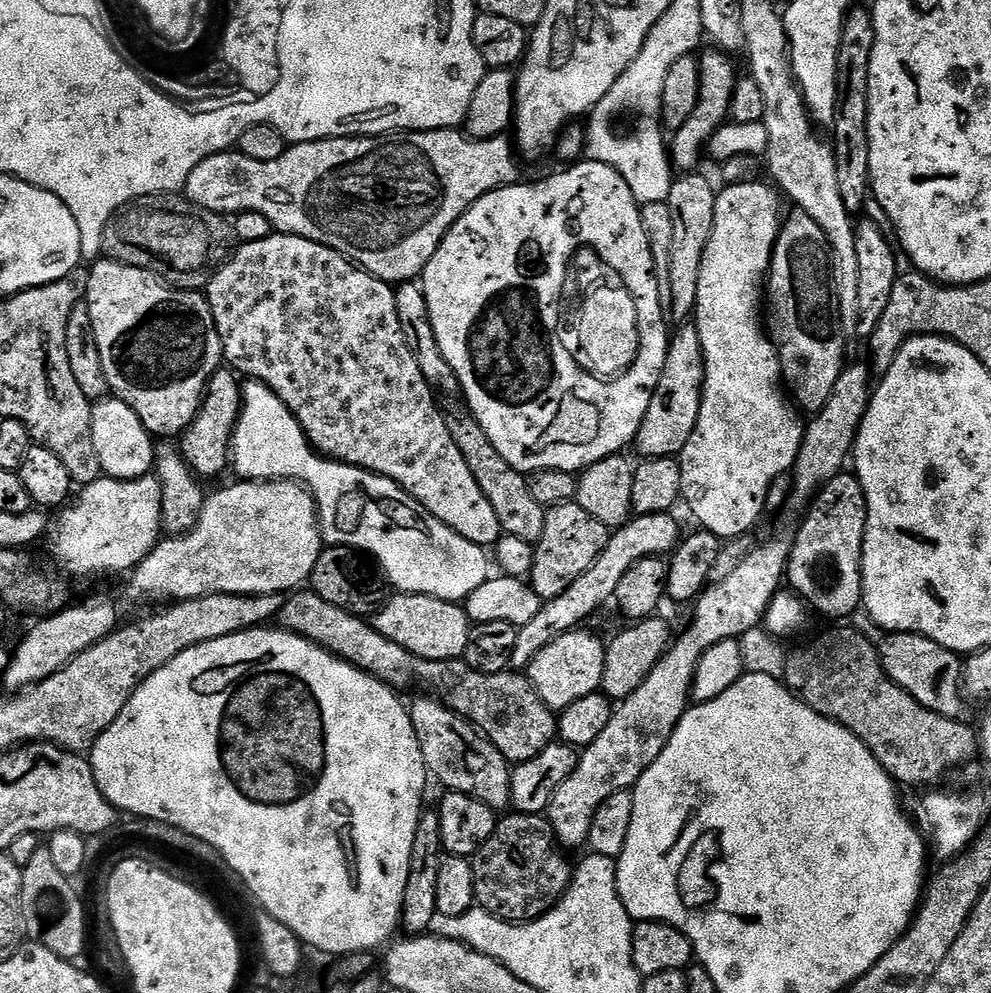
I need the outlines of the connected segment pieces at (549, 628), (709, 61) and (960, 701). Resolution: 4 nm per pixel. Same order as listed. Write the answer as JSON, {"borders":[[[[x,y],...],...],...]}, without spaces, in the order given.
{"borders":[[[[663,512],[662,514],[650,514],[649,516],[636,516],[623,524],[621,528],[615,529],[609,535],[608,545],[602,550],[602,554],[558,598],[545,600],[540,605],[538,614],[530,618],[530,622],[519,625],[514,650],[512,651],[511,667],[516,670],[527,669],[528,663],[538,654],[538,650],[545,648],[555,636],[562,632],[570,632],[581,627],[583,620],[588,620],[592,612],[596,612],[604,603],[611,601],[618,590],[618,582],[622,582],[622,574],[647,556],[667,557],[675,549],[682,539],[682,531],[676,525],[675,515]]],[[[711,50],[705,56],[699,57],[700,62],[700,101],[694,106],[694,114],[686,118],[682,127],[675,129],[670,136],[670,159],[673,169],[688,174],[706,152],[708,140],[720,126],[729,119],[732,111],[732,95],[736,89],[738,73],[732,65],[733,57],[727,52]]],[[[917,632],[887,633],[879,641],[878,651],[884,673],[895,684],[902,686],[910,698],[926,706],[926,710],[934,710],[934,714],[942,714],[951,720],[963,717],[966,697],[960,686],[962,660],[957,653],[946,650],[946,646],[938,646],[938,642],[920,636]]]]}

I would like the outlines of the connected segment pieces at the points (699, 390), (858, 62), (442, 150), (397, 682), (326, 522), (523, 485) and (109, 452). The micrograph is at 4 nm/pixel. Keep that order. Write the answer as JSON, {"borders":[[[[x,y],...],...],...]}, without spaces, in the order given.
{"borders":[[[[684,322],[677,328],[680,329],[677,332],[675,329],[668,342],[668,357],[662,378],[658,378],[658,386],[650,398],[650,407],[646,409],[646,418],[642,418],[642,426],[634,441],[634,448],[644,458],[679,457],[686,442],[690,442],[690,434],[694,434],[700,396],[704,393],[702,338],[698,338],[695,323]]],[[[853,7],[844,19],[842,42],[838,50],[838,98],[834,122],[830,126],[830,143],[836,153],[838,190],[846,210],[853,214],[865,211],[870,200],[870,142],[868,141],[868,79],[870,54],[874,50],[874,22],[867,7]]],[[[443,128],[433,132],[393,132],[382,136],[339,136],[333,140],[315,140],[285,147],[282,158],[274,158],[274,162],[254,162],[254,158],[246,158],[238,150],[219,152],[206,158],[198,166],[194,166],[194,170],[188,176],[188,181],[184,183],[182,192],[189,204],[194,204],[197,208],[205,208],[208,212],[217,214],[257,212],[262,214],[272,223],[273,229],[325,244],[327,248],[332,248],[347,256],[353,264],[366,269],[371,276],[376,276],[380,280],[385,280],[387,284],[395,286],[415,281],[423,273],[430,258],[434,258],[434,250],[438,250],[438,246],[444,241],[444,235],[456,225],[458,218],[462,218],[462,214],[466,214],[466,210],[470,210],[470,206],[474,206],[474,202],[478,202],[496,188],[515,184],[521,179],[520,168],[516,165],[516,160],[518,161],[518,156],[514,151],[513,141],[507,135],[495,136],[489,140],[474,140],[463,131]]],[[[297,590],[285,599],[278,624],[285,632],[298,634],[311,644],[339,656],[358,670],[369,672],[393,690],[421,684],[425,693],[435,693],[446,707],[475,724],[484,737],[494,742],[494,746],[498,746],[500,753],[513,765],[534,758],[557,739],[557,713],[540,701],[540,696],[529,684],[527,675],[519,671],[505,670],[483,676],[481,672],[469,668],[463,659],[418,658],[402,650],[398,642],[390,642],[390,638],[378,634],[365,617],[341,610],[339,606],[318,598],[318,594],[311,590]]],[[[248,382],[243,385],[240,417],[232,435],[230,468],[244,482],[295,480],[303,484],[316,499],[316,513],[320,516],[323,543],[328,546],[355,548],[357,552],[367,554],[382,569],[387,583],[391,587],[393,584],[396,587],[393,589],[400,592],[417,592],[439,600],[464,602],[470,593],[490,579],[490,556],[489,553],[488,556],[484,553],[487,551],[481,545],[462,538],[462,534],[454,534],[450,526],[438,522],[438,518],[434,518],[434,514],[430,514],[426,506],[403,492],[390,478],[321,456],[306,438],[302,426],[298,426],[294,414],[290,414],[286,405],[264,384]]],[[[449,411],[446,419],[454,446],[462,450],[462,458],[466,458],[466,466],[470,466],[470,474],[474,474],[474,482],[482,486],[482,494],[486,494],[490,506],[494,506],[494,515],[498,517],[501,533],[522,538],[522,542],[530,542],[535,546],[542,538],[542,526],[546,526],[544,517],[546,508],[534,499],[534,494],[530,494],[525,473],[510,466],[510,462],[506,462],[506,458],[502,458],[502,454],[494,450],[494,442],[486,438],[486,430],[482,430],[482,426],[472,417],[471,412]]],[[[115,398],[97,400],[92,406],[92,433],[94,434],[94,450],[98,450],[98,462],[102,462],[102,473],[114,480],[137,480],[139,476],[147,476],[153,471],[156,462],[156,444],[152,433],[142,426],[142,418],[126,402]]]]}

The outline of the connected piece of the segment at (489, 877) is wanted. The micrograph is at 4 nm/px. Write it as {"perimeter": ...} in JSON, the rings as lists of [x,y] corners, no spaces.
{"perimeter":[[[516,812],[512,816],[501,815],[496,821],[494,834],[471,857],[474,870],[476,904],[499,920],[527,923],[543,916],[564,895],[573,873],[572,864],[564,858],[565,853],[556,842],[554,830],[540,814]]]}

